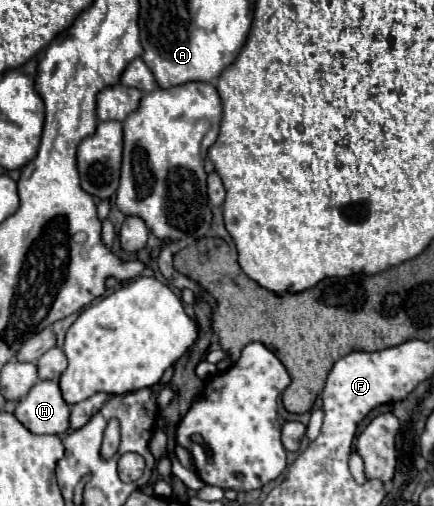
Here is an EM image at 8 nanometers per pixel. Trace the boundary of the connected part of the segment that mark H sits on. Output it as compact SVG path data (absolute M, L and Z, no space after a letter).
M38 381L30 393L18 401L16 419L32 433L64 433L70 423L70 405L64 401L58 381Z

